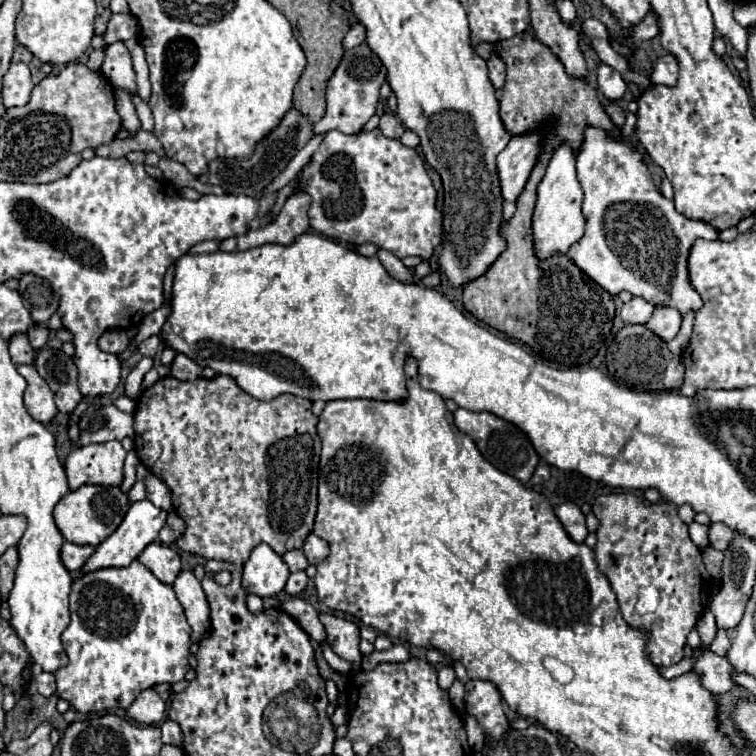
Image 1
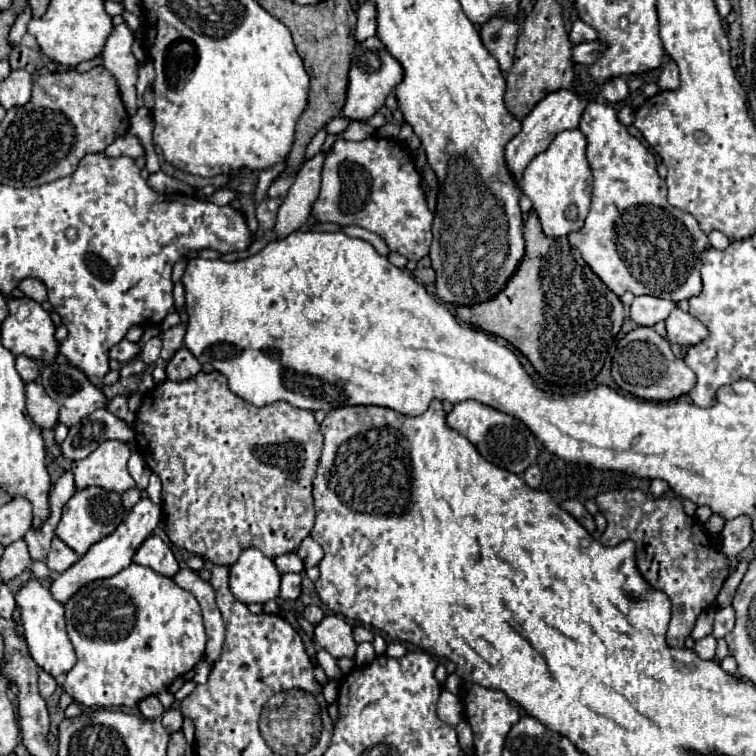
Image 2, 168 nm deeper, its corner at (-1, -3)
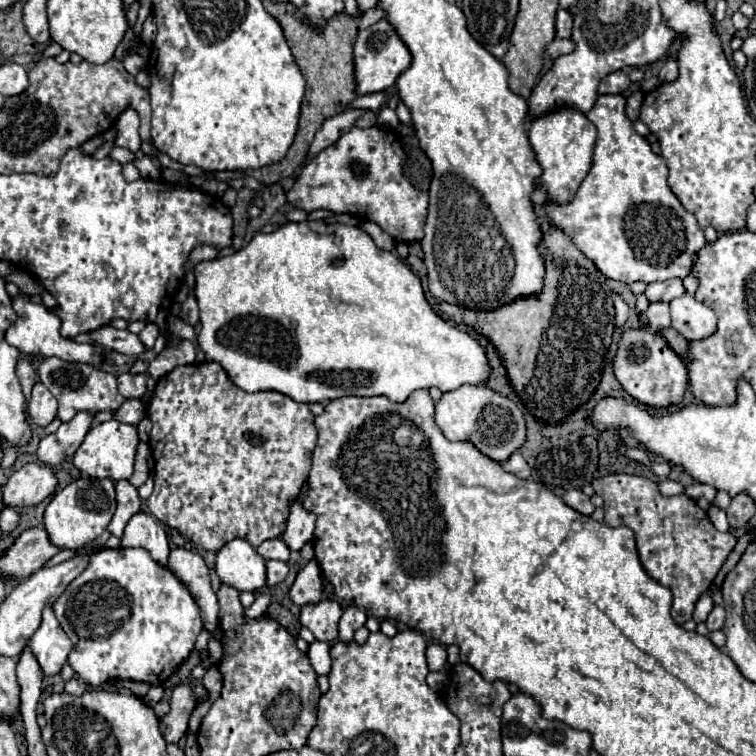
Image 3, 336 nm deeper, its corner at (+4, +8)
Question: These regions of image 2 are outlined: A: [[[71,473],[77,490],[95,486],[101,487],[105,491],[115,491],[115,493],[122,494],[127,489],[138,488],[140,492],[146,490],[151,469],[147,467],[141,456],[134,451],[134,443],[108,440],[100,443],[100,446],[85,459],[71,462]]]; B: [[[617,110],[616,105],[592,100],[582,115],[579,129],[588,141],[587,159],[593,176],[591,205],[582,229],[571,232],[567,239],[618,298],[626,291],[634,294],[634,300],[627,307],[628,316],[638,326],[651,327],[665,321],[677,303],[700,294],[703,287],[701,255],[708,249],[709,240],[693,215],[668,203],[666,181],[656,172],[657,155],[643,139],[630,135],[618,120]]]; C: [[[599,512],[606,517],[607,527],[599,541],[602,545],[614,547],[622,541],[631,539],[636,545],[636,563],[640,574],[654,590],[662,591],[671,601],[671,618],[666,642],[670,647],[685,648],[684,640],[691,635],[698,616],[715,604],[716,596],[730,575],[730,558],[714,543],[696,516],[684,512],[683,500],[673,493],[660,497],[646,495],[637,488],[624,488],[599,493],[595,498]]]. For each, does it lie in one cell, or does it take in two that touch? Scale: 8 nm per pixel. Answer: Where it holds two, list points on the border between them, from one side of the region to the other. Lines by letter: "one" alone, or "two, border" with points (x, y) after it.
A: two, border (135, 452), (129, 458), (129, 474), (136, 487)
B: two, border (635, 296), (652, 294), (672, 300), (676, 304)
C: one

